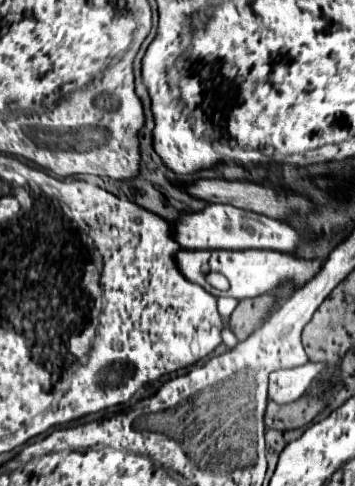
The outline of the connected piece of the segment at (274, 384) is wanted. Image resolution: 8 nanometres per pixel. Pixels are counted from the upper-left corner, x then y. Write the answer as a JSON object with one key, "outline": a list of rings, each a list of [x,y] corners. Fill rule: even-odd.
{"outline":[[[306,363],[306,365],[300,365],[296,369],[276,371],[270,375],[268,397],[278,405],[286,405],[290,401],[296,401],[304,395],[308,385],[322,371],[324,371],[322,363]]]}

